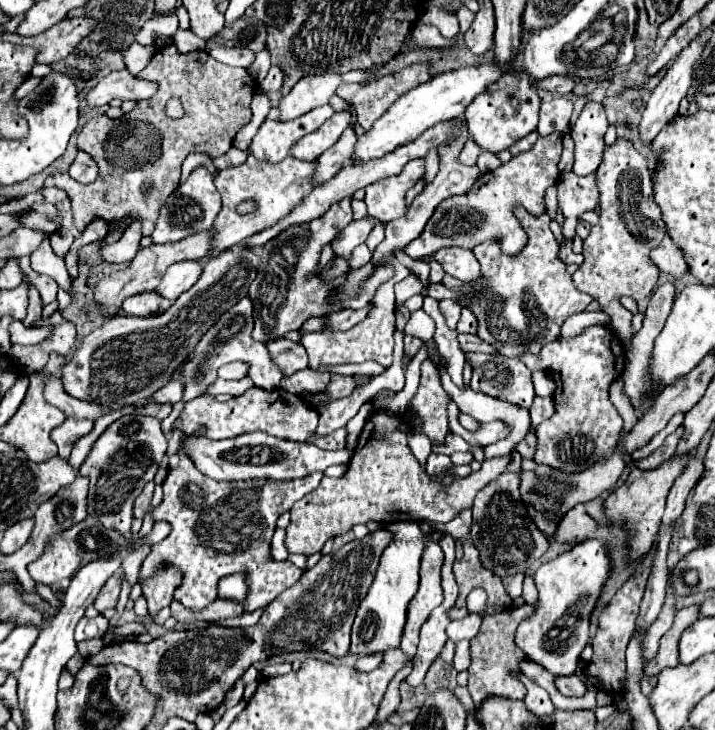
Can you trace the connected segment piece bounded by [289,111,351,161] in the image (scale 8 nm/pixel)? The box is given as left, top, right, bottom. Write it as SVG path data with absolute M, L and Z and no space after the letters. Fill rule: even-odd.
M335 113L331 119L327 119L317 131L305 135L303 139L299 139L293 147L291 147L291 157L301 159L301 161L313 161L315 157L319 157L323 151L327 151L333 143L337 143L337 139L341 137L341 133L351 125L351 113Z

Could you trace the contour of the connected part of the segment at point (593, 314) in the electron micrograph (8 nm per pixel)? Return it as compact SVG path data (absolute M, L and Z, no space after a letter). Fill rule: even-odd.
M583 311L583 313L575 313L575 315L571 315L565 321L561 333L567 335L567 337L573 337L573 335L581 333L589 325L609 325L609 315L603 313L603 311Z

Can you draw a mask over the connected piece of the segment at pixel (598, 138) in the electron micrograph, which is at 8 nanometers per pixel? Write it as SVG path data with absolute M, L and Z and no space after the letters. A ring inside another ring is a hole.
M589 101L583 107L577 123L571 129L571 137L575 141L573 171L577 175L595 173L597 167L601 165L603 151L605 151L603 135L605 135L607 127L609 127L609 121L607 121L603 105Z

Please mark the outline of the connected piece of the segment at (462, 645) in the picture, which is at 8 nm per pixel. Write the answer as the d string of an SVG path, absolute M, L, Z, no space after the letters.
M459 641L455 645L455 657L453 657L455 669L457 671L467 671L469 661L471 661L471 657L469 657L469 641Z

